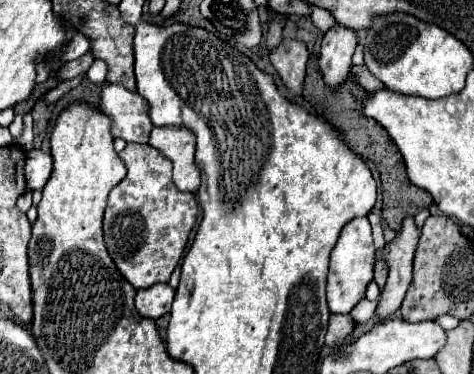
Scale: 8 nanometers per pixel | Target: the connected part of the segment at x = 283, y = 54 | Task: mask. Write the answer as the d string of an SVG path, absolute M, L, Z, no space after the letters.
M283 40L281 46L271 52L271 64L279 72L285 88L291 94L299 96L303 92L307 60L309 60L307 46L299 40Z

